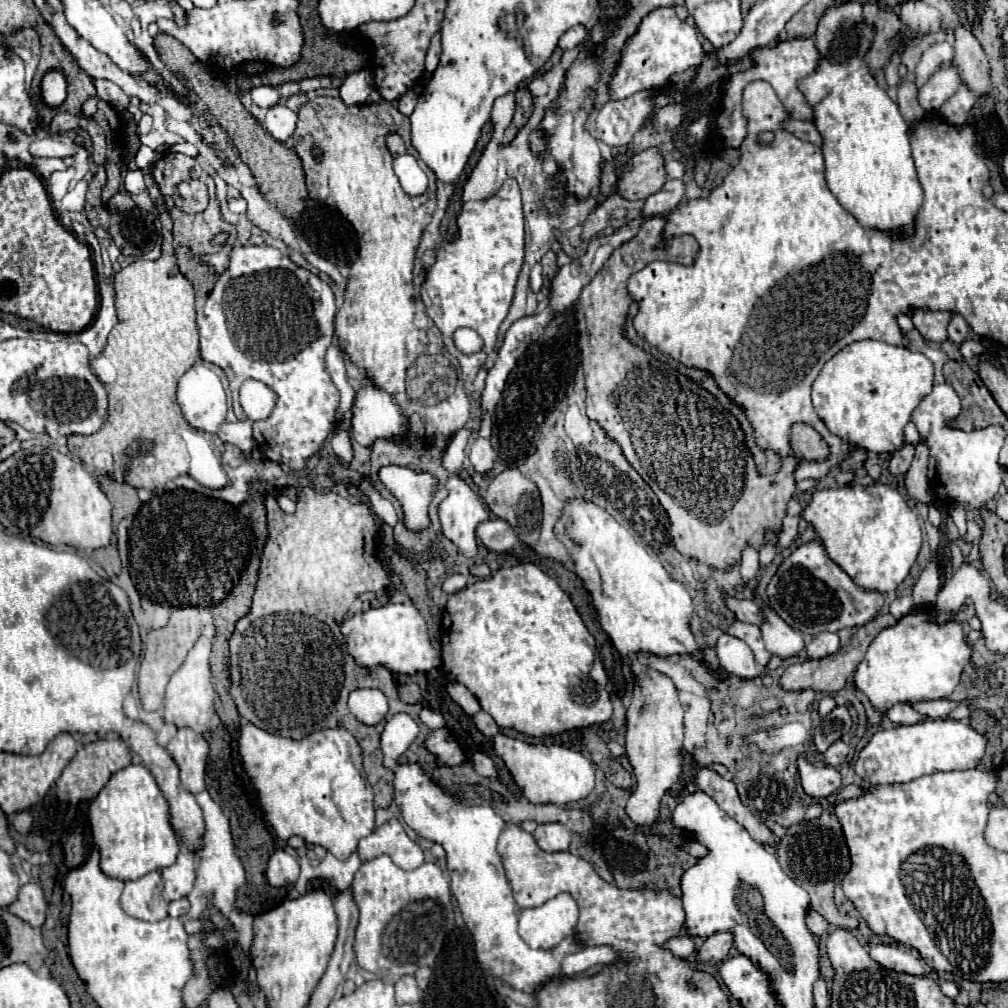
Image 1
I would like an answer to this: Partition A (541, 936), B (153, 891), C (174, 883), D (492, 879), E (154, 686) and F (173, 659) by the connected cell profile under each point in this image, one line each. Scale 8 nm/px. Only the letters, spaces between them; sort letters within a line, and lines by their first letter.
A
B
C
D
E F

